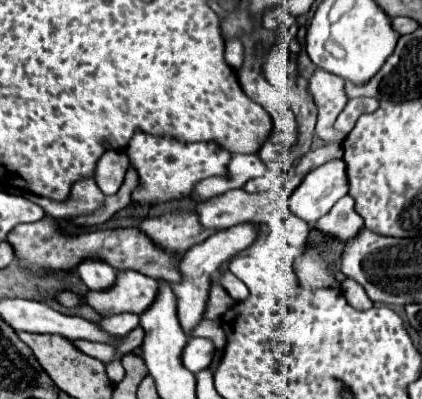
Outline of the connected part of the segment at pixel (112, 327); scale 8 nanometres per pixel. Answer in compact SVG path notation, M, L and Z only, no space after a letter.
M114 314L110 318L102 318L100 322L100 328L112 336L126 336L136 326L138 326L138 316L134 314Z

